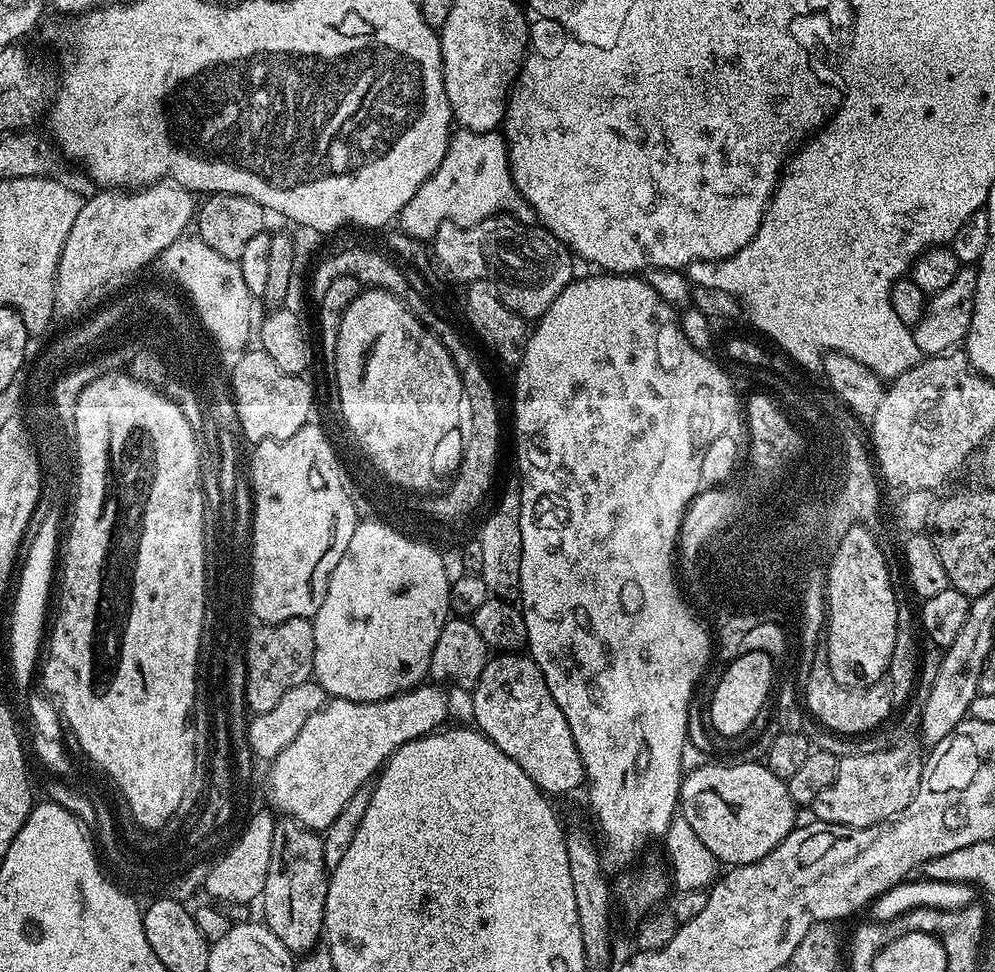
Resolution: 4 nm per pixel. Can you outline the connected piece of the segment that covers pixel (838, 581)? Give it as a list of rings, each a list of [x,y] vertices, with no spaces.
[[[852,532],[844,543],[835,541],[832,549],[832,561],[827,561],[827,623],[826,644],[828,640],[828,669],[834,674],[837,683],[844,688],[859,690],[869,684],[878,683],[888,671],[892,651],[895,648],[896,592],[892,589],[892,580],[888,577],[888,568],[884,565],[884,556],[877,545],[877,537],[869,538],[865,532]]]

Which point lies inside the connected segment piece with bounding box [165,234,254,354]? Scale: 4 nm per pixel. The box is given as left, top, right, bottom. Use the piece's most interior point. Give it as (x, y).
(215, 283)

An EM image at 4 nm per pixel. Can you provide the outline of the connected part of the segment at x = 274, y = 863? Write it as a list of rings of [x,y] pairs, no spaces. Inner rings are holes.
[[[291,818],[276,820],[274,842],[270,842],[270,870],[266,870],[266,886],[262,897],[262,920],[278,938],[278,942],[282,942],[282,946],[286,946],[293,954],[311,952],[322,940],[329,878],[324,850],[319,831],[306,828]]]

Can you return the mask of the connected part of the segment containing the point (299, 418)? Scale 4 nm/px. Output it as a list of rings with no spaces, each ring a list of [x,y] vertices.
[[[263,350],[256,352],[245,351],[240,361],[236,365],[231,365],[230,373],[236,377],[236,395],[239,402],[240,419],[243,420],[244,428],[248,431],[249,442],[259,442],[262,440],[285,440],[290,438],[290,434],[296,434],[304,424],[309,423],[312,412],[312,400],[314,401],[314,388],[311,383],[304,381],[303,375],[291,376],[282,370],[278,370],[278,365],[274,358],[270,358]]]

